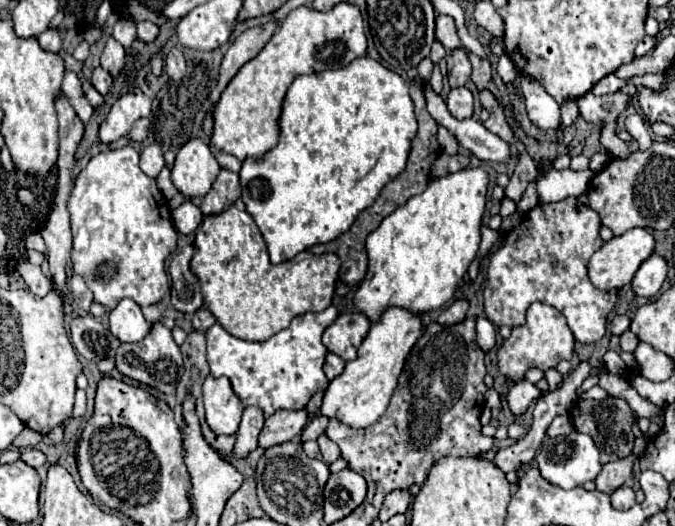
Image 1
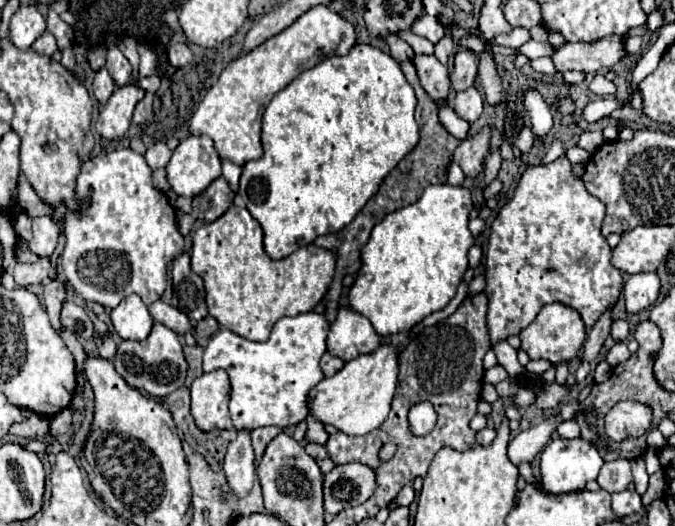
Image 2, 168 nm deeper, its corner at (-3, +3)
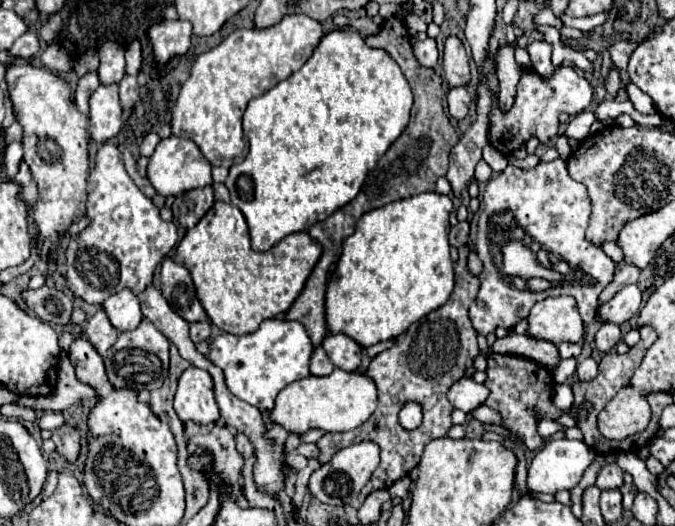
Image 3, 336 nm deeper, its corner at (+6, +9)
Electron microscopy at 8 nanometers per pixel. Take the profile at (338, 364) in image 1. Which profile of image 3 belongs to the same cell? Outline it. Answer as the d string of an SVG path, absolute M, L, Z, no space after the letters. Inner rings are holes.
M317 346L315 348L315 352L313 352L313 358L311 358L311 374L313 376L329 376L331 372L333 372L333 364L331 364L331 360L327 358L327 354L325 354L325 350L321 348L321 346Z

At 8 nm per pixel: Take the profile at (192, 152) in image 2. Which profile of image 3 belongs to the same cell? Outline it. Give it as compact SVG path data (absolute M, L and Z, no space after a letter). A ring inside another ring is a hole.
M171 136L171 138L165 138L165 140L159 142L155 154L149 158L147 174L149 174L149 182L165 198L183 194L185 190L193 190L193 188L213 184L211 182L211 164L205 160L205 156L197 148L197 144L193 140L177 138L177 136Z

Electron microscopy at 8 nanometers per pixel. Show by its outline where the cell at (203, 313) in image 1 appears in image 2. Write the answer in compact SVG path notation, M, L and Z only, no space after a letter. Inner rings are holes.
M206 316L204 320L200 320L200 322L194 326L194 336L196 336L198 342L206 344L208 338L210 338L218 328L220 328L220 324L218 324L212 316Z

